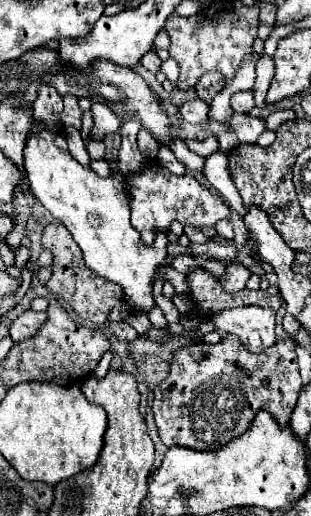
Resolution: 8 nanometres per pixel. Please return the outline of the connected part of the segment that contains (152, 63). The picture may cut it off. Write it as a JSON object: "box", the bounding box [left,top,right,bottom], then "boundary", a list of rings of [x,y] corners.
{"box":[140,49,162,73],"boundary":[[[150,49],[150,51],[146,51],[146,53],[144,53],[144,57],[140,59],[140,63],[142,63],[148,71],[158,73],[158,71],[160,71],[160,63],[162,63],[162,61],[160,61],[160,57],[156,55],[156,51],[152,51],[152,49]]]}

